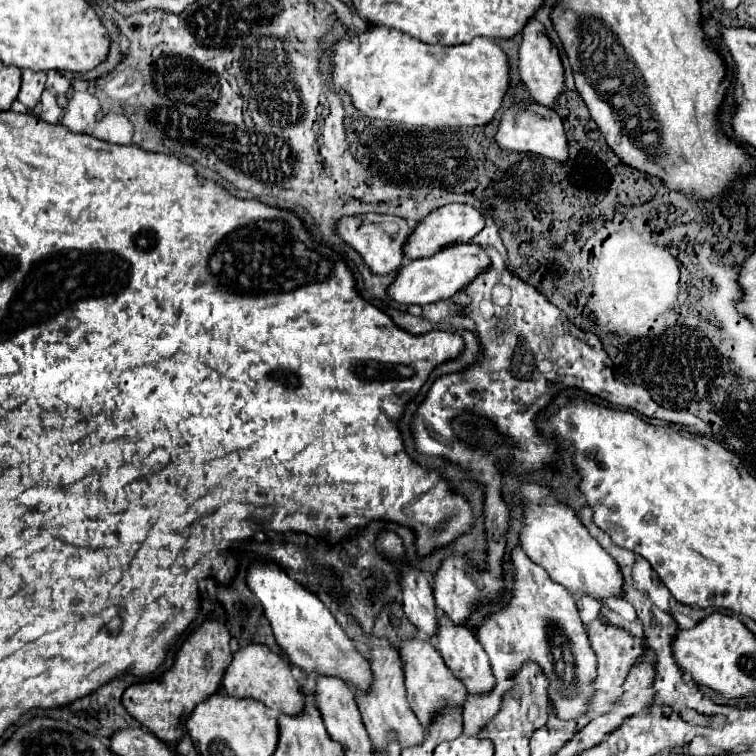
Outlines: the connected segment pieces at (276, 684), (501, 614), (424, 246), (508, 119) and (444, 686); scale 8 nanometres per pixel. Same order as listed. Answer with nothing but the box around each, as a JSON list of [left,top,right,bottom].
[[222,644,304,714],[464,546,596,736],[404,204,484,260],[496,102,568,162],[402,636,466,726]]

